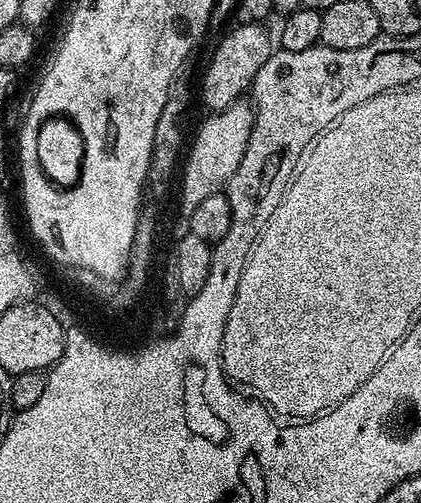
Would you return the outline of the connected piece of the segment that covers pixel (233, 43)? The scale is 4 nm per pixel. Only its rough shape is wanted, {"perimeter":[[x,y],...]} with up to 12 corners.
{"perimeter":[[263,23],[236,24],[200,80],[221,112],[252,88],[274,51]]}

